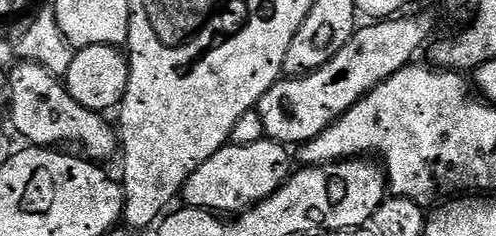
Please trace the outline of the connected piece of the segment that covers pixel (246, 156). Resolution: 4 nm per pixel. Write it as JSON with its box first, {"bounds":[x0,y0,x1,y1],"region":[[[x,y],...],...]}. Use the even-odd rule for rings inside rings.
{"bounds":[180,136,291,216],"region":[[[265,136],[246,146],[227,144],[219,148],[219,152],[211,156],[211,160],[199,164],[199,168],[191,172],[187,184],[181,189],[180,197],[185,206],[194,206],[197,210],[211,210],[221,216],[236,216],[241,211],[248,210],[250,206],[257,206],[267,200],[289,179],[291,167],[289,167],[289,154],[285,150],[288,149],[282,143],[272,141]]]}

